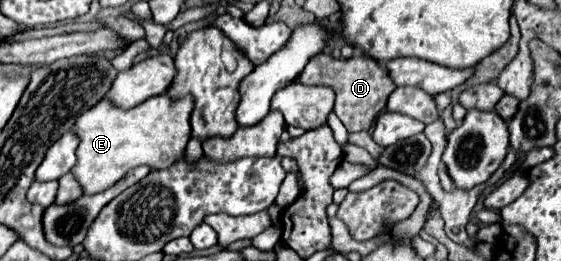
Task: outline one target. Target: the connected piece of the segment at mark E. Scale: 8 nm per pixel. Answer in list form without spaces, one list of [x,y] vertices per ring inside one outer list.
[[[159,94],[129,110],[117,108],[111,104],[111,100],[105,98],[81,114],[73,128],[81,144],[77,148],[77,164],[71,172],[83,186],[83,194],[97,194],[107,190],[131,168],[167,168],[177,158],[181,158],[191,136],[191,112],[193,100],[189,100],[189,96],[185,96],[185,100],[169,100],[167,94]]]

